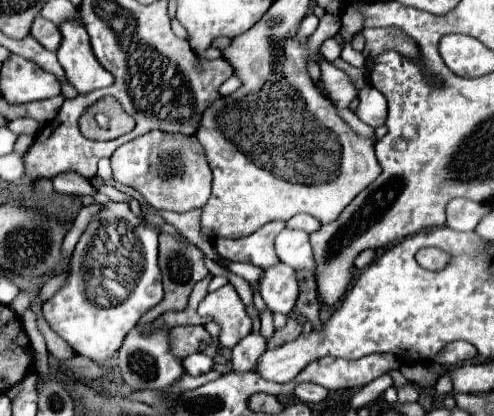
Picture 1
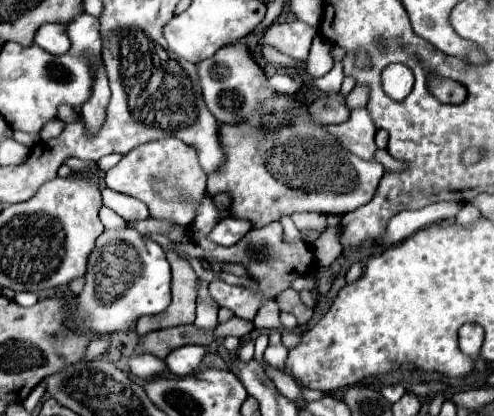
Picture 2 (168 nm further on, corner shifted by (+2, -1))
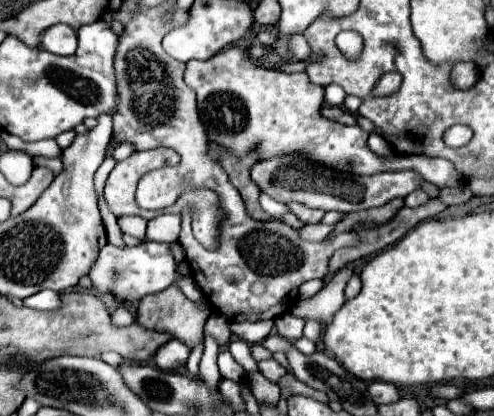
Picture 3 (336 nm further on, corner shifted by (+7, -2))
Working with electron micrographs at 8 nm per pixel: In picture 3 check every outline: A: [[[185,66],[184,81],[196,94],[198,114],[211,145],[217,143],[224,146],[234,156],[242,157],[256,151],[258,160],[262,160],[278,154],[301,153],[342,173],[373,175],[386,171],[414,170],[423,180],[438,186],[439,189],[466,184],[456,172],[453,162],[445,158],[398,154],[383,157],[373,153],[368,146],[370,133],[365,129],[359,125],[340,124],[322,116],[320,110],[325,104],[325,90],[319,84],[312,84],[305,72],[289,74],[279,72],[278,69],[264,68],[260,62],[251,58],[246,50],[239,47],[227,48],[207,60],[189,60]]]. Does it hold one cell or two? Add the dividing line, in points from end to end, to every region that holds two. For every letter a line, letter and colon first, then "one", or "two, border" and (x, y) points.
A: one

